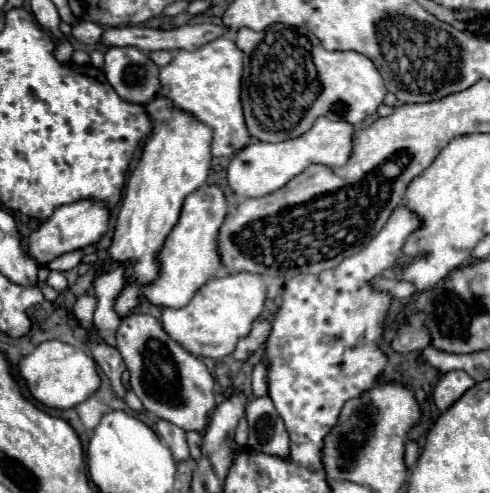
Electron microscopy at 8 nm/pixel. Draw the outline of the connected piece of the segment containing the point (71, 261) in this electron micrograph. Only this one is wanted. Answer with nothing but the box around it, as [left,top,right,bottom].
[46,245,94,271]

